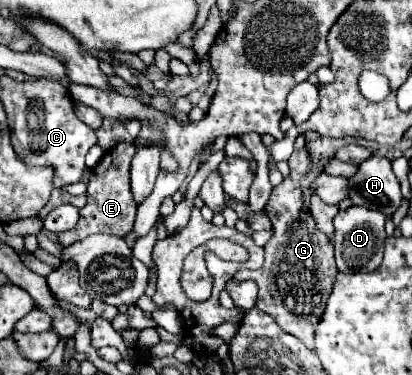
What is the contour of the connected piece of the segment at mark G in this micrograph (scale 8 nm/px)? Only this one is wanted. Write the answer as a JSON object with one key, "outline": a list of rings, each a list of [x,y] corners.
{"outline":[[[294,152],[288,160],[288,166],[288,178],[272,188],[270,200],[264,208],[274,230],[274,236],[264,246],[266,262],[260,270],[236,272],[234,280],[254,280],[260,288],[256,308],[270,314],[284,332],[300,338],[308,348],[314,348],[314,328],[324,314],[338,268],[334,262],[334,246],[330,238],[316,228],[316,222],[304,204],[302,178],[310,166],[308,152]]]}

